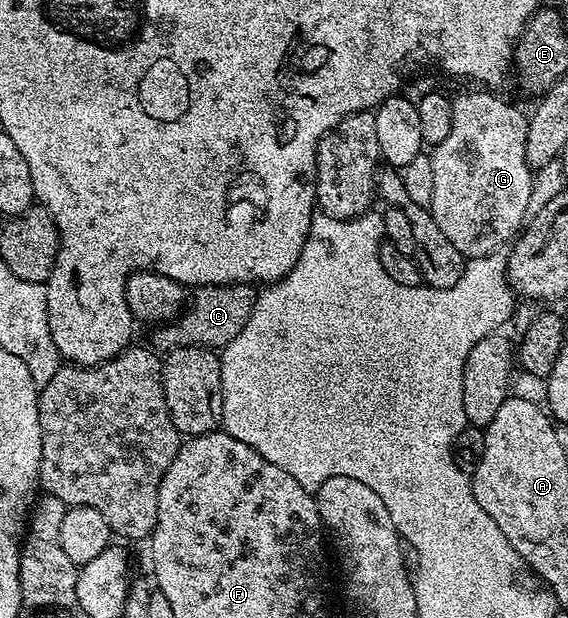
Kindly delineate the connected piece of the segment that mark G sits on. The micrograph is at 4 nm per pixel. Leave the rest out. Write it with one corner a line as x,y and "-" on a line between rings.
475,89
477,90
465,90
462,94
452,95
451,132
447,132
447,140
443,140
443,144
432,147
431,150
435,168
435,192
427,207
435,224
439,224
439,232
443,232
443,236
447,236
447,240
451,240
455,248
459,248
462,258
466,260
498,253
520,235
531,210
529,200
534,175
527,164
525,145
529,119
526,111
496,98
493,95
496,93
488,89

